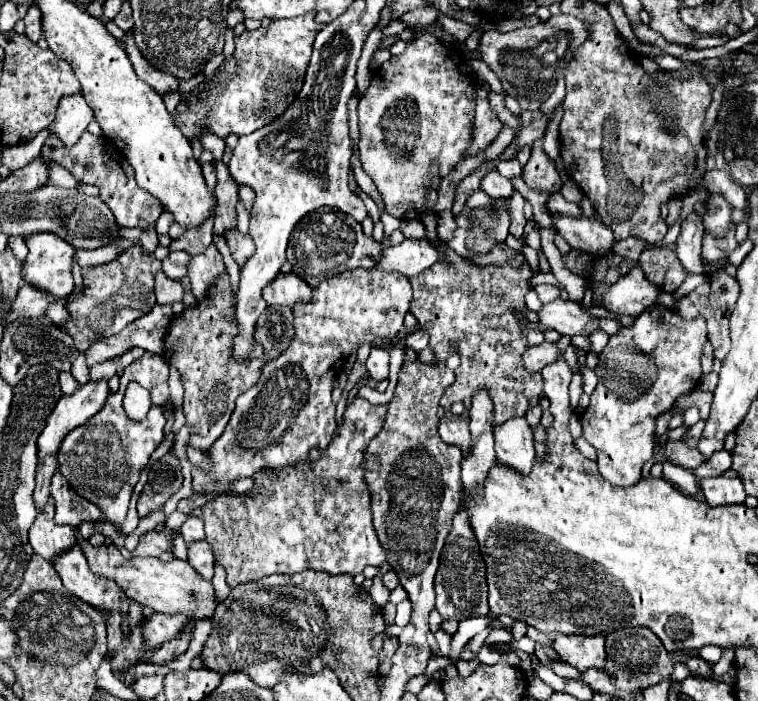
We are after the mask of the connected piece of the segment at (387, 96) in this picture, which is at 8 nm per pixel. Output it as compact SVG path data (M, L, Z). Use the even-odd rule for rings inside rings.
M435 34L415 38L403 54L389 58L375 72L367 94L359 100L359 160L361 168L375 182L383 196L383 210L399 220L419 218L433 210L437 202L439 182L461 160L465 148L471 144L475 120L475 84L469 64L461 50L443 44Z

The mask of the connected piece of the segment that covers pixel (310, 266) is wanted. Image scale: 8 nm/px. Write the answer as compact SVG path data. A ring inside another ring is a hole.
M319 208L311 212L307 222L303 220L297 224L293 236L295 238L293 242L289 242L287 248L287 260L291 262L293 272L303 278L311 288L345 270L373 268L381 258L381 242L365 236L357 220L333 208Z

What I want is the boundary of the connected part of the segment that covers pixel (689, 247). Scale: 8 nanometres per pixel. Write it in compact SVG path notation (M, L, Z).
M689 214L681 224L681 234L677 238L677 258L681 260L687 274L705 274L701 264L701 240L703 240L703 222L699 216Z

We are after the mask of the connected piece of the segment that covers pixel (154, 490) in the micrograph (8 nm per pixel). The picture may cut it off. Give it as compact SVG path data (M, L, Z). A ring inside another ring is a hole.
M165 454L149 470L147 484L143 486L137 498L139 518L145 518L153 510L161 510L163 504L181 488L181 484L183 484L183 476L177 456Z

